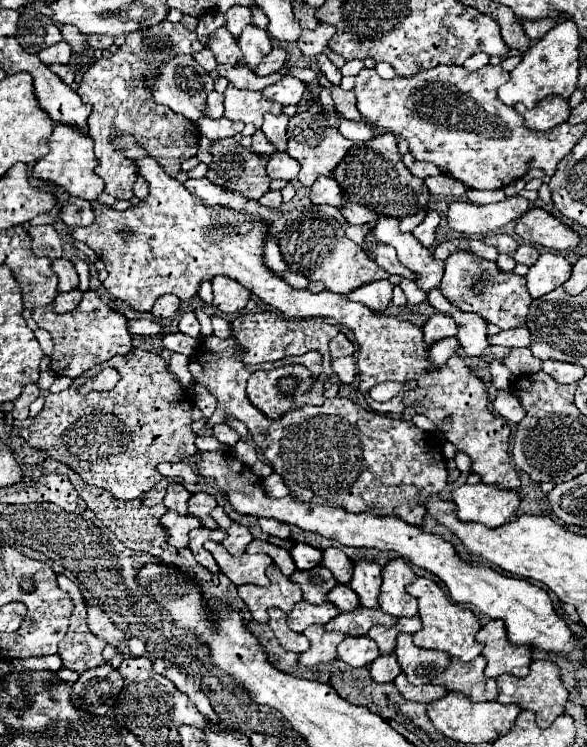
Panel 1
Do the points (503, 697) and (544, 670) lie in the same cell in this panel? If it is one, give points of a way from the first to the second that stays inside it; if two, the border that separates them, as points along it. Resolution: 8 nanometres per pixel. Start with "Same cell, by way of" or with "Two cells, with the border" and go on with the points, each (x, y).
Same cell, by way of (515, 697)

